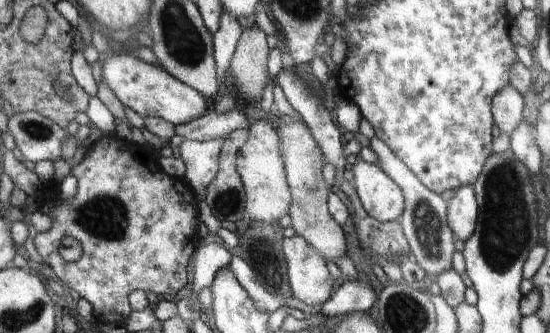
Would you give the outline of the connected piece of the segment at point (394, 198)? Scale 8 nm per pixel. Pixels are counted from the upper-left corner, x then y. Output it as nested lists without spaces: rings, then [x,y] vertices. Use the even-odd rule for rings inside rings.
[[[360,158],[351,170],[351,182],[365,212],[379,222],[397,221],[405,208],[403,192],[399,185],[377,164],[366,163]]]

